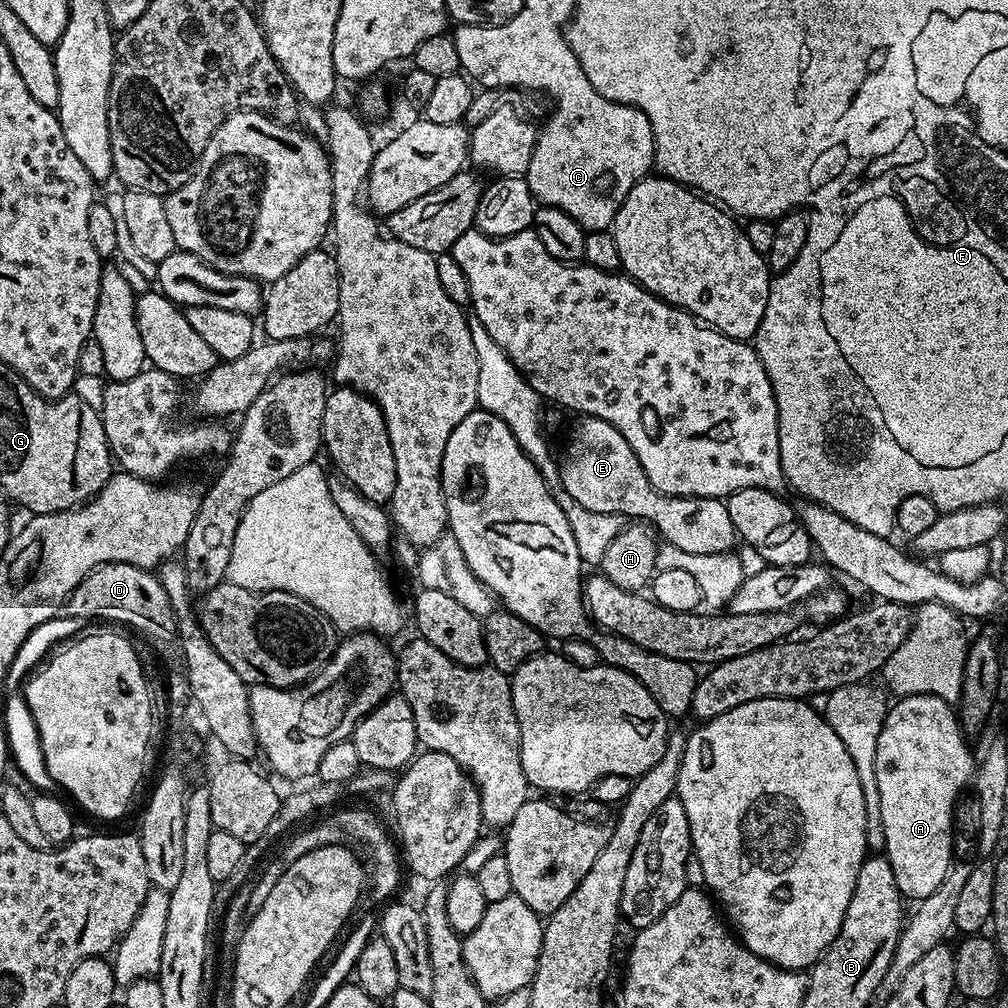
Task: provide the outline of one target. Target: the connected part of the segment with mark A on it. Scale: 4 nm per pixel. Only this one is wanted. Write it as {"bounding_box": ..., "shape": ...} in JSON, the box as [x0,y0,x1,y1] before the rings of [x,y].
{"bounding_box":[874,690,974,902],"shape":[[[916,690],[913,696],[904,696],[896,705],[892,704],[878,734],[874,771],[878,802],[882,802],[883,855],[888,857],[890,870],[894,870],[894,882],[905,901],[919,902],[934,894],[954,863],[952,807],[956,804],[956,795],[964,787],[969,787],[974,771],[974,756],[972,760],[972,752],[963,734],[957,709],[941,696],[923,690]]]}

